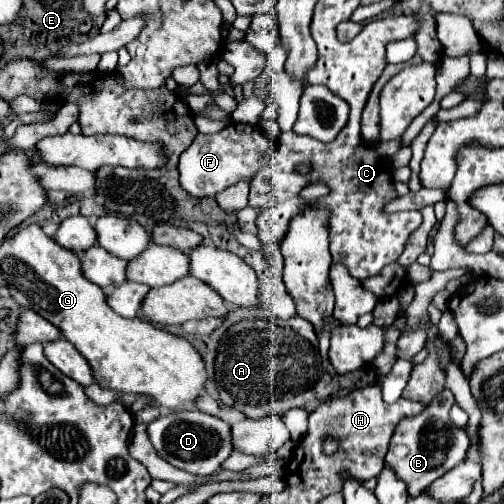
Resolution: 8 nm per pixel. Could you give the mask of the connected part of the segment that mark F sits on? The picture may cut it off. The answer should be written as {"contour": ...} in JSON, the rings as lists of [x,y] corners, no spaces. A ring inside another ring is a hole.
{"contour":[[[233,122],[215,134],[195,136],[193,144],[179,158],[179,182],[191,196],[215,196],[241,180],[251,180],[267,164],[269,156],[271,140],[259,130],[257,124]]]}

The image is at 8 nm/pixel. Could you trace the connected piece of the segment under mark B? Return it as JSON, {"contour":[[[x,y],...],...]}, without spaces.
{"contour":[[[443,390],[429,402],[423,414],[415,418],[403,418],[403,422],[399,422],[399,426],[395,428],[389,452],[385,456],[385,464],[391,466],[401,480],[405,480],[409,496],[419,496],[433,480],[437,480],[465,460],[471,440],[461,428],[453,430],[449,418],[453,402],[453,394],[449,390]]]}

